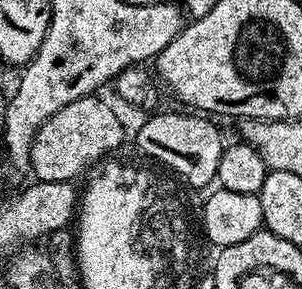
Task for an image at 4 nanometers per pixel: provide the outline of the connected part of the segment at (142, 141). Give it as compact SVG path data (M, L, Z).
M183 112L187 114L155 114L135 134L135 146L147 158L160 162L172 170L170 173L176 179L184 178L191 186L210 187L215 182L217 164L221 164L221 152L225 145L223 134L214 126L212 119L207 116L200 116L195 112Z

